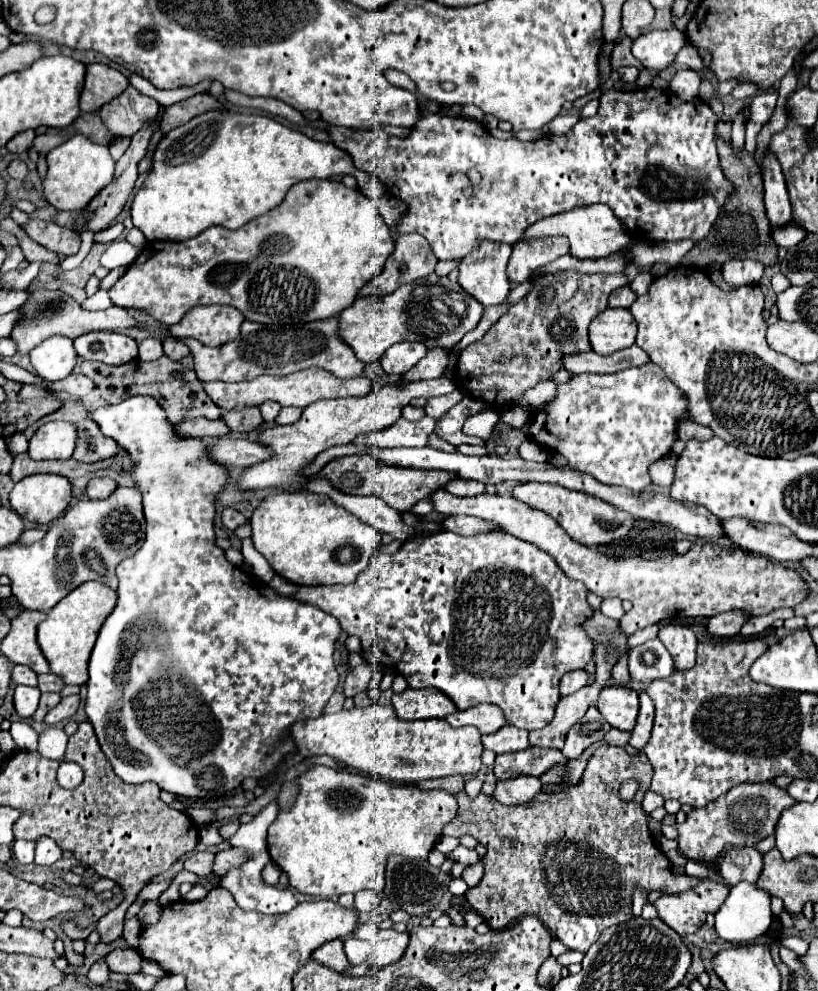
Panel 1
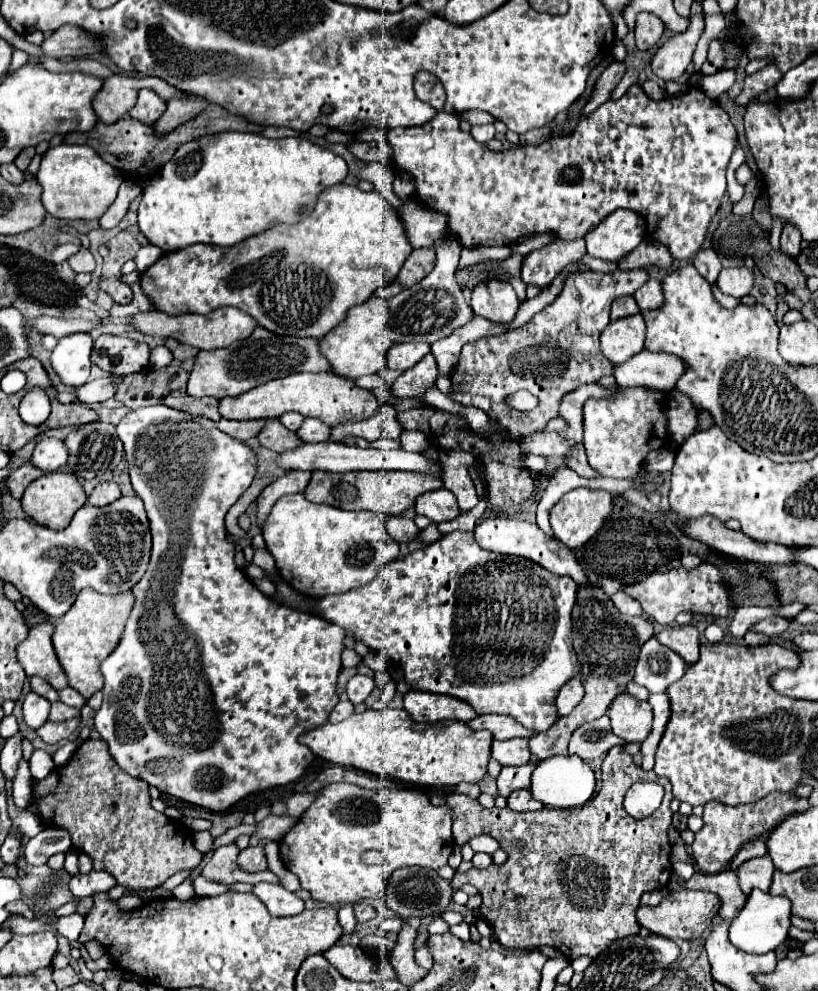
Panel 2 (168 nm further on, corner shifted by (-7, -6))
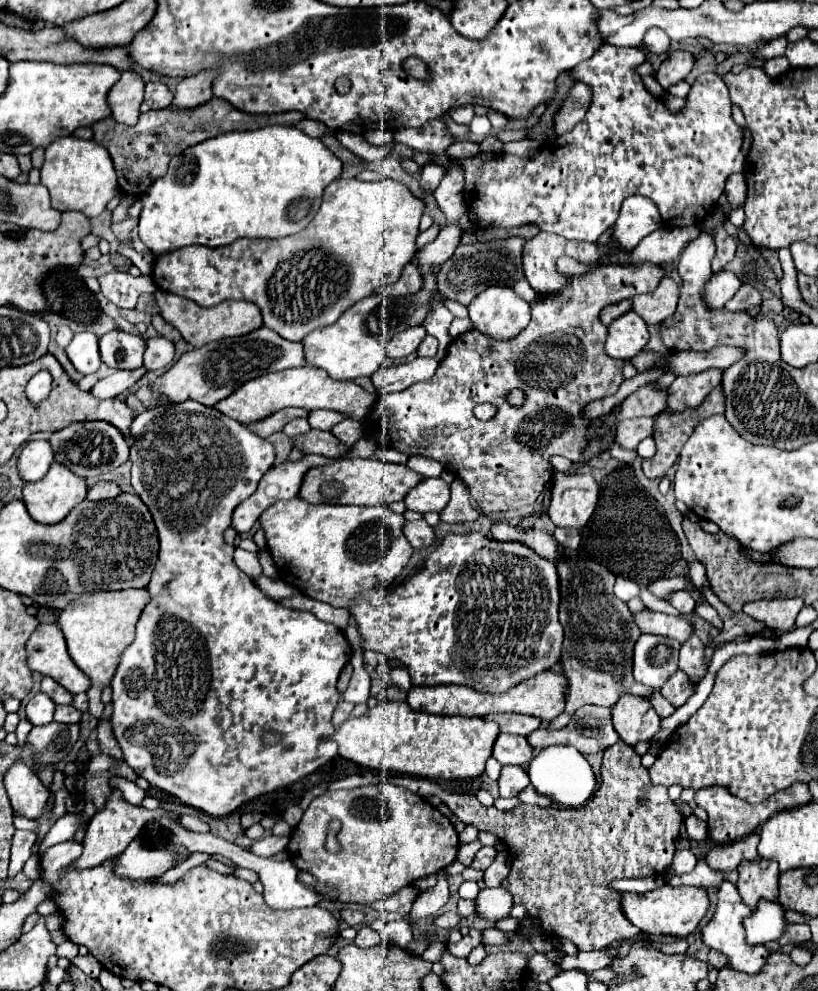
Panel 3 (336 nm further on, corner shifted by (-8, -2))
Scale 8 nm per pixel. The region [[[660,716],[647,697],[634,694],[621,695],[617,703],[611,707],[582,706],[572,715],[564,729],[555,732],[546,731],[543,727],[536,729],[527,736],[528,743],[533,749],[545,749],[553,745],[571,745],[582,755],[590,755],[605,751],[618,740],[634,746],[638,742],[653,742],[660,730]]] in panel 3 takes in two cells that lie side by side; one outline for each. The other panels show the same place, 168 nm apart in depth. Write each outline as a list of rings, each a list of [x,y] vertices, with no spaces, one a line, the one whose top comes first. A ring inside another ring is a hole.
[[[634,694],[621,695],[611,707],[614,730],[621,741],[634,746],[638,742],[653,742],[660,730],[660,716],[647,697]]]
[[[582,706],[564,729],[549,732],[542,727],[528,735],[527,740],[533,749],[571,745],[585,756],[605,751],[620,740],[620,736],[612,724],[611,708]]]

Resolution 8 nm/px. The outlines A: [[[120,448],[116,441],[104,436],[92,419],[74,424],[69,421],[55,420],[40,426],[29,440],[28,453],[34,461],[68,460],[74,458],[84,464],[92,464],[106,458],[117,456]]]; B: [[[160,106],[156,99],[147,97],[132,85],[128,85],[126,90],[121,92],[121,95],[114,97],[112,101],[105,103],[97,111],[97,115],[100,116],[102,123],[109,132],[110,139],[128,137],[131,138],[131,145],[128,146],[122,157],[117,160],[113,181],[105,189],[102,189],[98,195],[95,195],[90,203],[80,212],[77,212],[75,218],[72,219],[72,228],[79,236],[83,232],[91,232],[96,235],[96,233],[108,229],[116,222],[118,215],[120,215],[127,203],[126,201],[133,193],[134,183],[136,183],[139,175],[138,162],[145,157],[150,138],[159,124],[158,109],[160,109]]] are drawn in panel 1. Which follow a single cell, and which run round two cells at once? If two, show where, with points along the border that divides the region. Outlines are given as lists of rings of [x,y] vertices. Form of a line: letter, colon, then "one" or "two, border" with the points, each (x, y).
A: two, border (77, 424), (76, 441), (72, 457)
B: two, border (157, 121), (149, 122), (130, 137)

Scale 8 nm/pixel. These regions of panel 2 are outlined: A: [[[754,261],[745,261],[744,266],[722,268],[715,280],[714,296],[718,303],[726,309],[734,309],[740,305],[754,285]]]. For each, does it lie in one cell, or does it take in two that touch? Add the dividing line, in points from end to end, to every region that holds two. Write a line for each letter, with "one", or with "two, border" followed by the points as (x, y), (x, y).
A: two, border (715, 289), (717, 288), (726, 294), (741, 299)

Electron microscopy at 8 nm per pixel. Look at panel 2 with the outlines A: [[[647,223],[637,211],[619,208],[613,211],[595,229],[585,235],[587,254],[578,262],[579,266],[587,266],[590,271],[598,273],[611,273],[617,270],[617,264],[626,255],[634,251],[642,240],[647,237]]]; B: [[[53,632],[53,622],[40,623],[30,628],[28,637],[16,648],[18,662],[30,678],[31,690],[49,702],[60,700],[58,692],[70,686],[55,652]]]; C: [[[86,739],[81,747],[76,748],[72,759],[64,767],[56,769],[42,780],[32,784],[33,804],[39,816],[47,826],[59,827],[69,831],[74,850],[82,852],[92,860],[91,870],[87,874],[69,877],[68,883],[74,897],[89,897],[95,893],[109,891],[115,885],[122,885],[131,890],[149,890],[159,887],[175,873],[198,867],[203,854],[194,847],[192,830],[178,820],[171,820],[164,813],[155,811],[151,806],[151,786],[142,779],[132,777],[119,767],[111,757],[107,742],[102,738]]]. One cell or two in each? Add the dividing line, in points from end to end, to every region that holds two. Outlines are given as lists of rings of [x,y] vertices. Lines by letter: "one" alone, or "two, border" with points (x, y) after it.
A: two, border (587, 254), (596, 258), (617, 262)
B: two, border (30, 678), (34, 675), (44, 678), (57, 692)
C: two, border (93, 870), (106, 870), (118, 884)

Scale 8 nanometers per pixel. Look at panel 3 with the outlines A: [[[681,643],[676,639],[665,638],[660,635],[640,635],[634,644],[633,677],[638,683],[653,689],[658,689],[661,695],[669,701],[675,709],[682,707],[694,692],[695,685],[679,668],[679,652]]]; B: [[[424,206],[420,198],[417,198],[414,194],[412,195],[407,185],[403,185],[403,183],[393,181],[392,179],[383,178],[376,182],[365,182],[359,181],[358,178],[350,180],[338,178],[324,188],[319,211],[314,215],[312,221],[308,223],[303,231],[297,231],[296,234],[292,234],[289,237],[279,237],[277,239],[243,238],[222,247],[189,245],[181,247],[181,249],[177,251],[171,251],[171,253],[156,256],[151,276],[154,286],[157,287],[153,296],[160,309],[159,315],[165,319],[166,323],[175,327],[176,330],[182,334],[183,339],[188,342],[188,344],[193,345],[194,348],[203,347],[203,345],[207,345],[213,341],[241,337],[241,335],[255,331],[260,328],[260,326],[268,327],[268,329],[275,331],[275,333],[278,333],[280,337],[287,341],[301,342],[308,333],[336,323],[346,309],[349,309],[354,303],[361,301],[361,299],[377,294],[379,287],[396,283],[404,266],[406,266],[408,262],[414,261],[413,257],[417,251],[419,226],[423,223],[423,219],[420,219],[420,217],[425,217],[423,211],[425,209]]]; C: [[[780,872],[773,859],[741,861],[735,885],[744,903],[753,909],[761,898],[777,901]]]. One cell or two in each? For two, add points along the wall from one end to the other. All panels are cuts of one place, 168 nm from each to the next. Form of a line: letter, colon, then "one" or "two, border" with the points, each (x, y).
A: two, border (678, 667), (668, 679), (658, 689)
B: two, border (157, 290), (190, 298), (206, 307), (226, 299), (248, 300), (259, 310), (263, 325)
C: one

